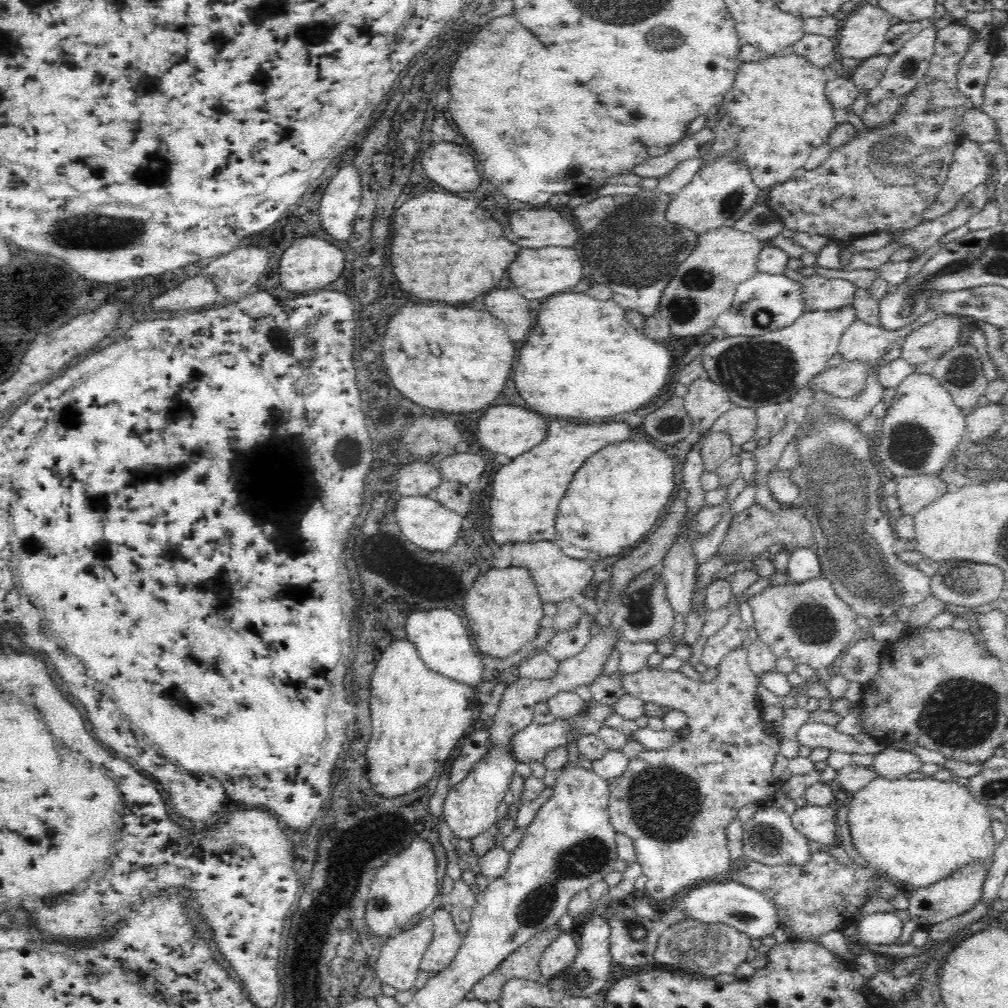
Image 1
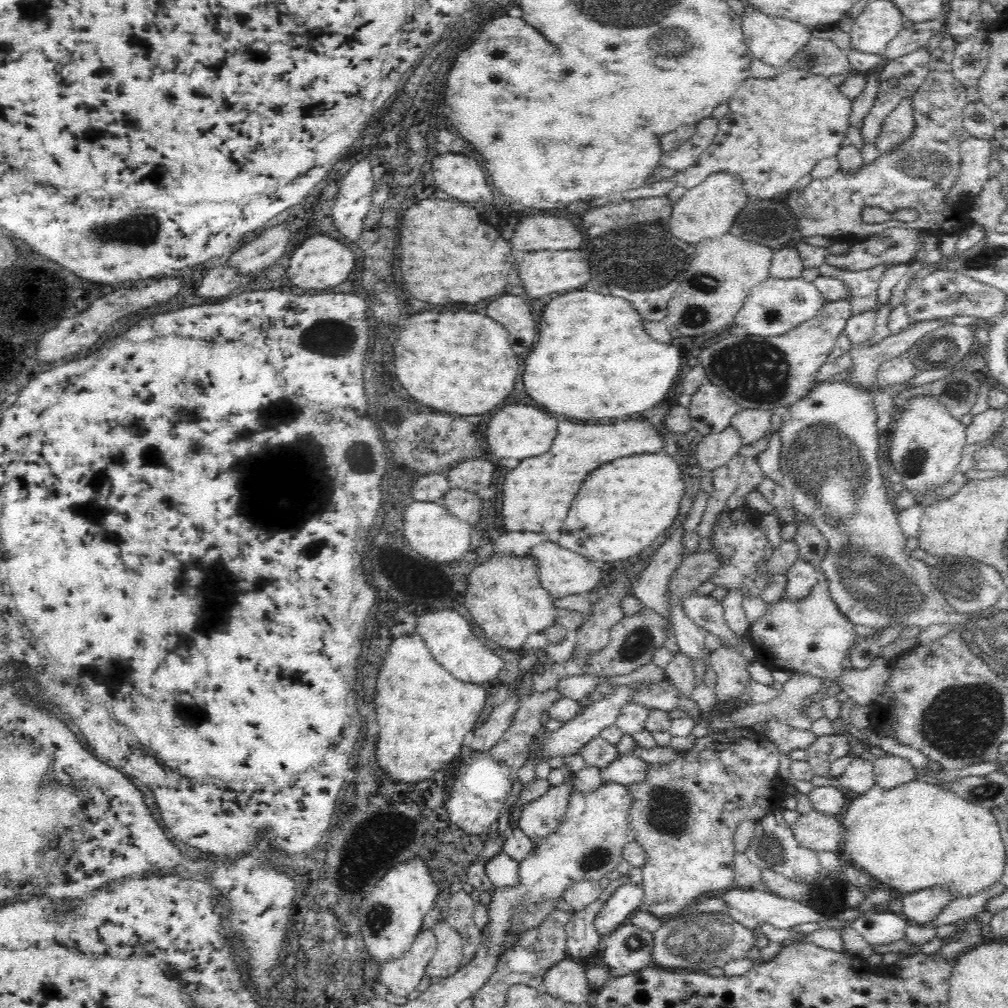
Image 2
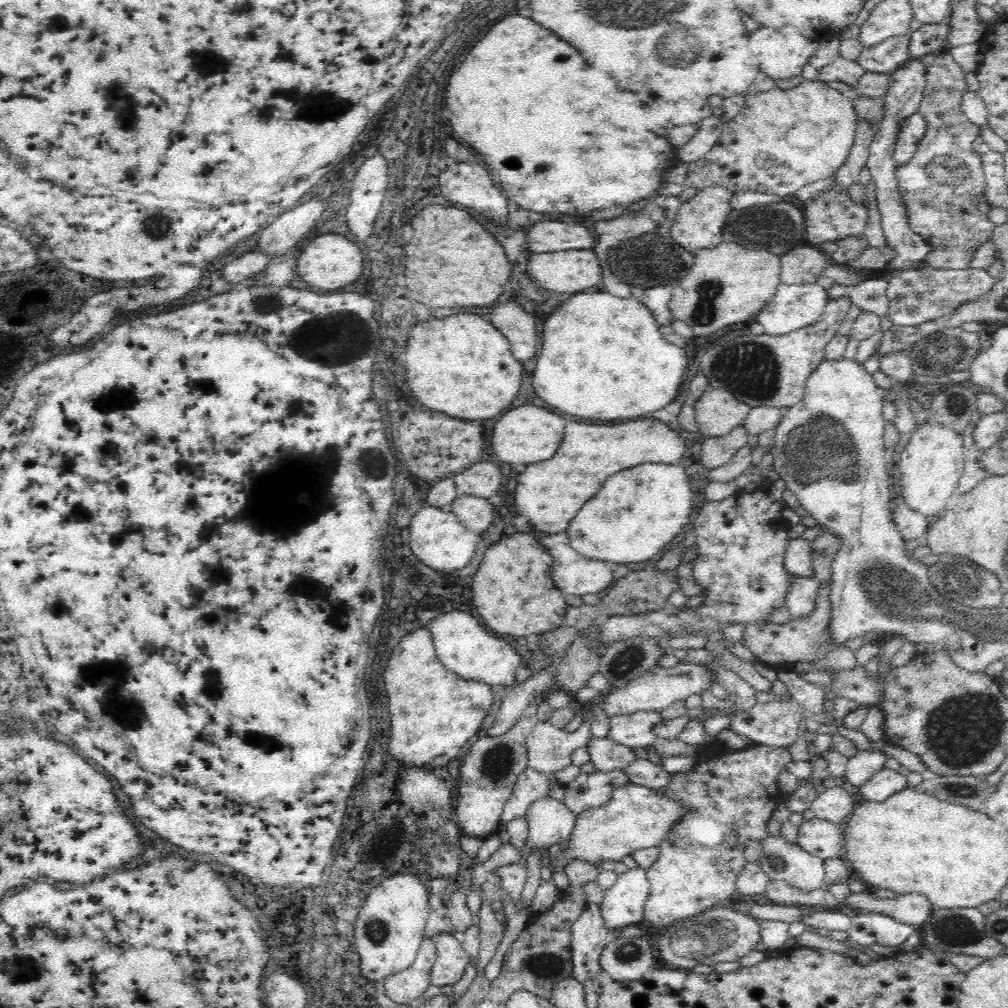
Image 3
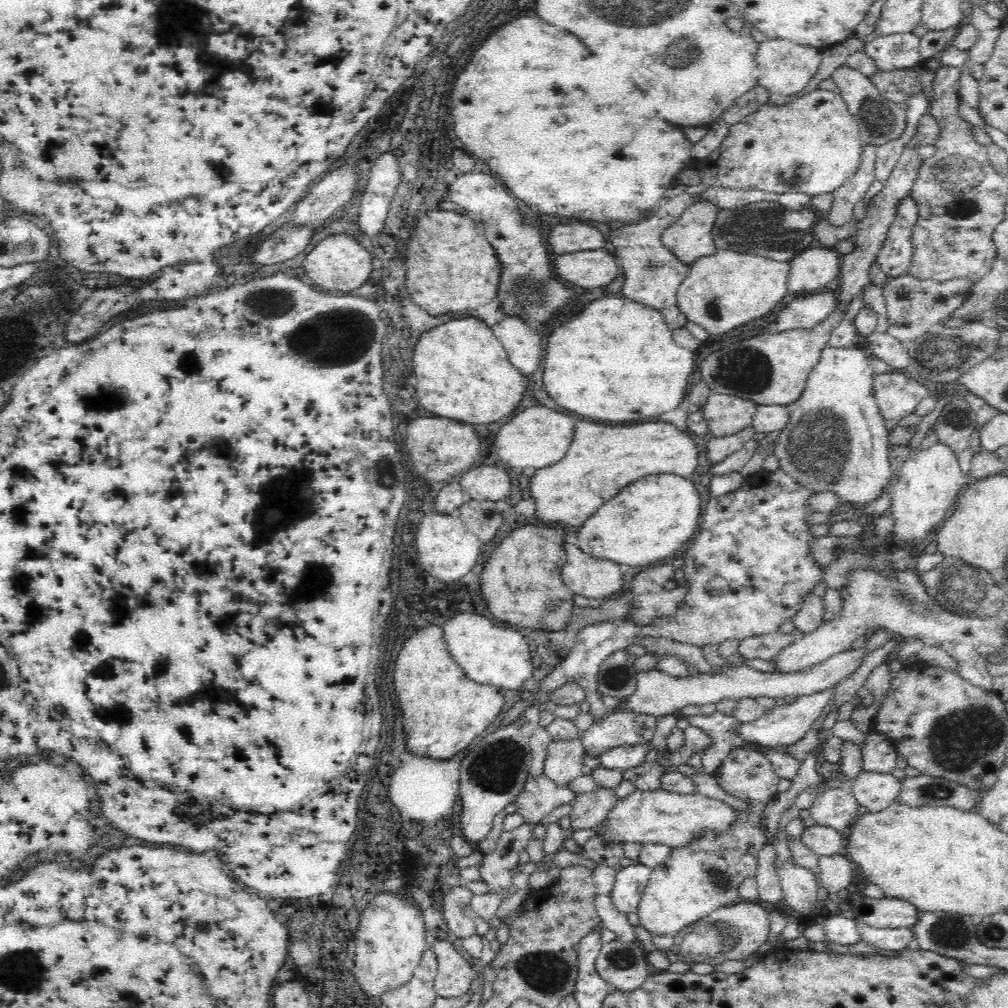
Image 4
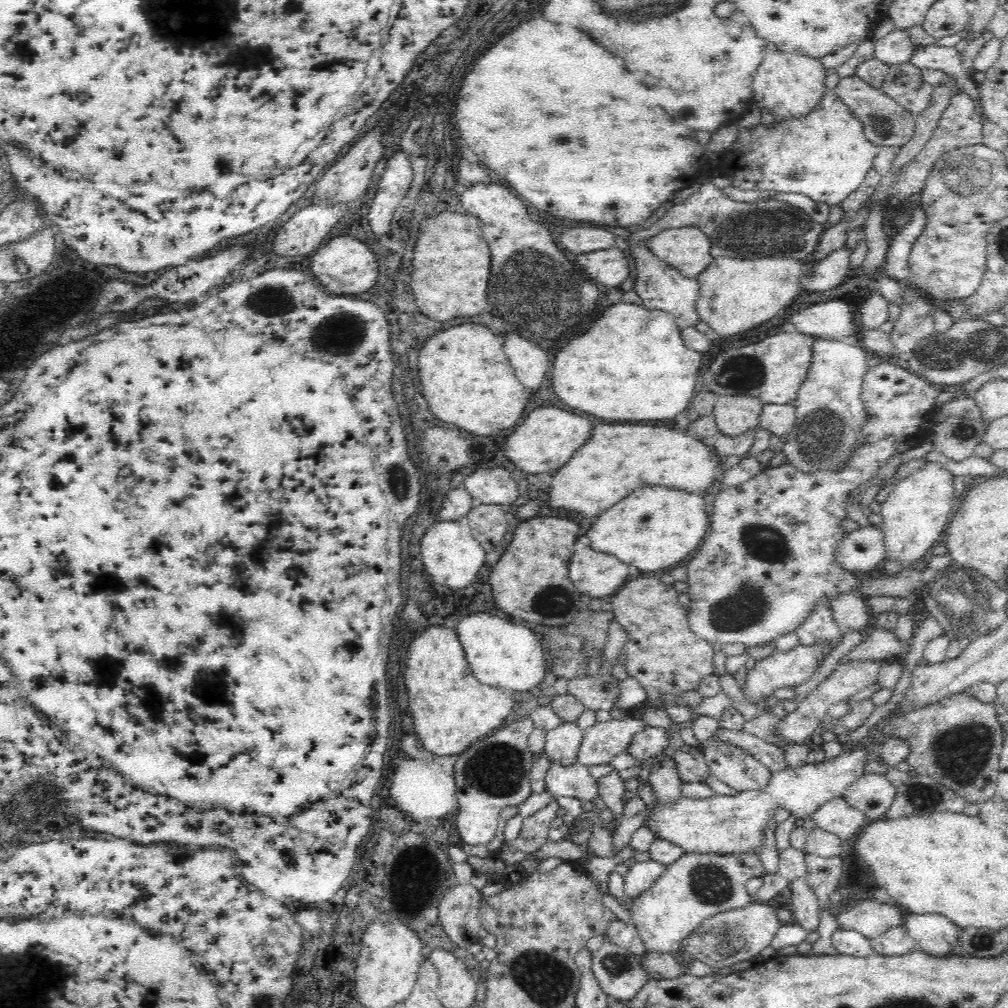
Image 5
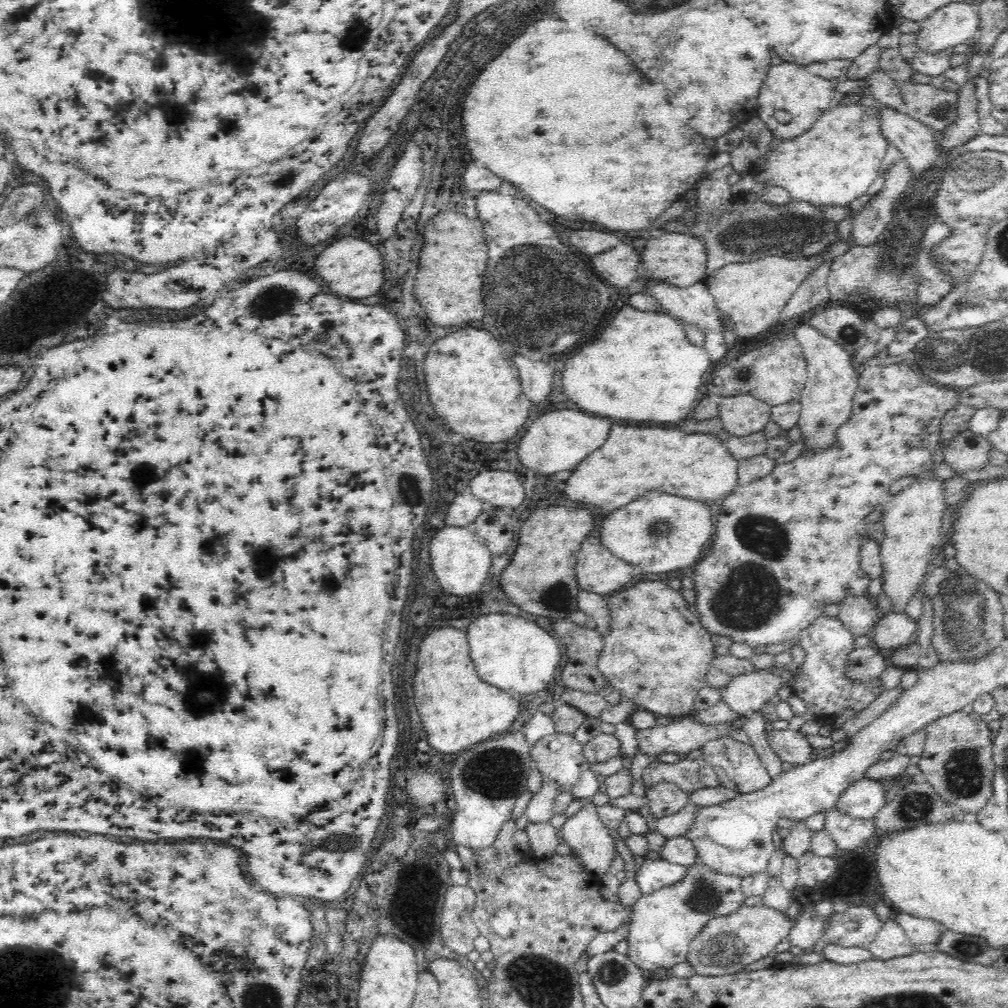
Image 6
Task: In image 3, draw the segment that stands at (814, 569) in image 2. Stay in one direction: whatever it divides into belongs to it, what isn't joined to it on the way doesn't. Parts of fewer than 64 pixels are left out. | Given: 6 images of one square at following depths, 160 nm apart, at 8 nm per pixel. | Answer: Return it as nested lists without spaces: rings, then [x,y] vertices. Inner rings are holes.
[[[814,576],[794,577],[786,596],[786,606],[791,618],[806,618],[814,612],[821,583]]]

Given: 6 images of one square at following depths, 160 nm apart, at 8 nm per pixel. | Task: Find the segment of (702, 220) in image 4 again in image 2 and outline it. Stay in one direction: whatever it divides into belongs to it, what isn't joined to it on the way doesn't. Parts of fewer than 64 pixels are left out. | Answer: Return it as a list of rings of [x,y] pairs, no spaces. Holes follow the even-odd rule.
[[[714,172],[704,182],[687,189],[686,194],[673,203],[670,232],[690,245],[698,245],[707,239],[716,239],[727,234],[736,220],[736,214],[750,202],[741,180],[727,172]]]

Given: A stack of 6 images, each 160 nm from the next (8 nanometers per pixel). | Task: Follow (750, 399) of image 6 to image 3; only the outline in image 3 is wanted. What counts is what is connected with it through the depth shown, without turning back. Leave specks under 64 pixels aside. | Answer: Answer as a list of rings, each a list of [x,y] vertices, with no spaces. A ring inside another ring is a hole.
[[[709,387],[693,402],[698,432],[702,437],[716,437],[730,434],[734,428],[743,425],[751,406],[740,402],[727,390]]]

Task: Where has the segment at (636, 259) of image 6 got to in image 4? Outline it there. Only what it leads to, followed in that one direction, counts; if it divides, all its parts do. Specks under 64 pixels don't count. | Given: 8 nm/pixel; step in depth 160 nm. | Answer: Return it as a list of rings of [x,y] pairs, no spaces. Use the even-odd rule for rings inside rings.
[[[609,248],[564,254],[552,264],[558,276],[574,286],[600,288],[610,284],[618,274],[619,263]]]

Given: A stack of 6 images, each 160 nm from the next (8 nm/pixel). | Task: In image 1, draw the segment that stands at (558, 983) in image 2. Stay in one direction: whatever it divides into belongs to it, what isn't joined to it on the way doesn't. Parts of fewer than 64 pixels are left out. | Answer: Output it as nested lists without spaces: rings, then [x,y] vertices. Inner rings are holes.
[[[561,931],[558,934],[558,938],[542,954],[539,964],[540,983],[544,985],[548,980],[560,976],[560,972],[564,972],[572,964],[572,960],[578,954],[577,944],[578,939],[575,931]]]

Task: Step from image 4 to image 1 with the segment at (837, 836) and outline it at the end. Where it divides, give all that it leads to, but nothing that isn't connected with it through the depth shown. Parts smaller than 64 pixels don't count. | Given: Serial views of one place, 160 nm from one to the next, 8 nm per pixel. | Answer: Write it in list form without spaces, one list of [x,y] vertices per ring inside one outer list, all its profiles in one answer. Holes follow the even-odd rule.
[[[807,804],[797,807],[791,816],[791,821],[796,827],[796,831],[808,840],[820,843],[823,847],[832,846],[837,840],[837,816],[830,806]]]

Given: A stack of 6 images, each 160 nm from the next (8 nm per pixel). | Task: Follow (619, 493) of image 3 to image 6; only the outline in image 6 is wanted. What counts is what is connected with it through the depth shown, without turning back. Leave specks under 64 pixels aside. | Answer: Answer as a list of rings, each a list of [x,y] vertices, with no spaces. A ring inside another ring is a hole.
[[[648,492],[644,498],[614,510],[602,522],[602,546],[632,566],[642,566],[648,574],[664,574],[692,568],[704,556],[713,538],[714,522],[708,504],[694,502],[664,492]],[[664,528],[664,532],[662,532]]]

